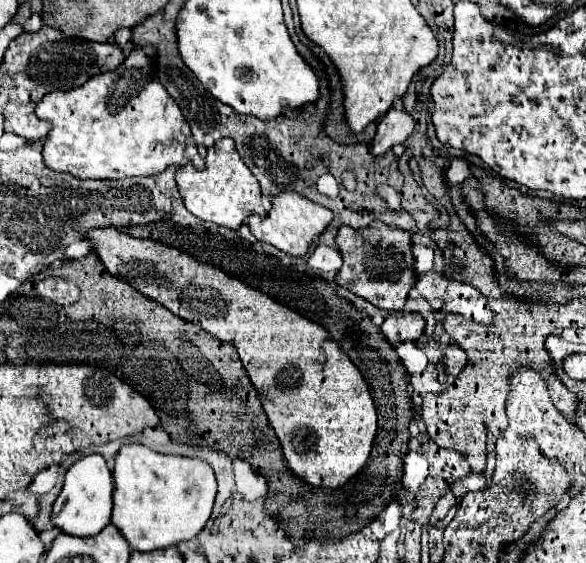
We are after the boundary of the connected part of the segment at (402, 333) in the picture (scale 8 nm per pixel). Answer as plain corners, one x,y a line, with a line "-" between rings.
418,312
390,314
386,316
380,330
392,344
398,344
404,340
418,340
420,334
424,332
424,318

